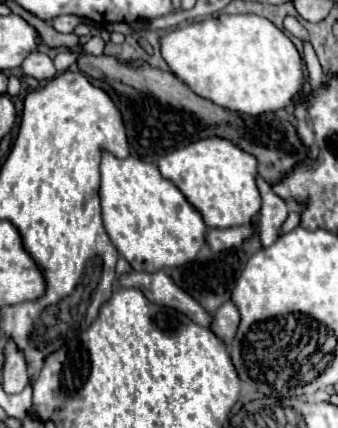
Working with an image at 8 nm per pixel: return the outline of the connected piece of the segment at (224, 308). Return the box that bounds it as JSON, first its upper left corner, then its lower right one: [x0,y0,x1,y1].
[210,300,240,344]

